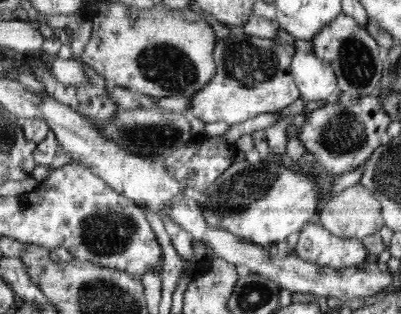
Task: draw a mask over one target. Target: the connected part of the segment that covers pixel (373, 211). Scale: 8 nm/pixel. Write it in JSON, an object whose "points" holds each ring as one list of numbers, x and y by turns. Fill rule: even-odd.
{"points":[[360,182,338,192,319,211,319,223,332,235,362,239,385,225,381,203]]}

